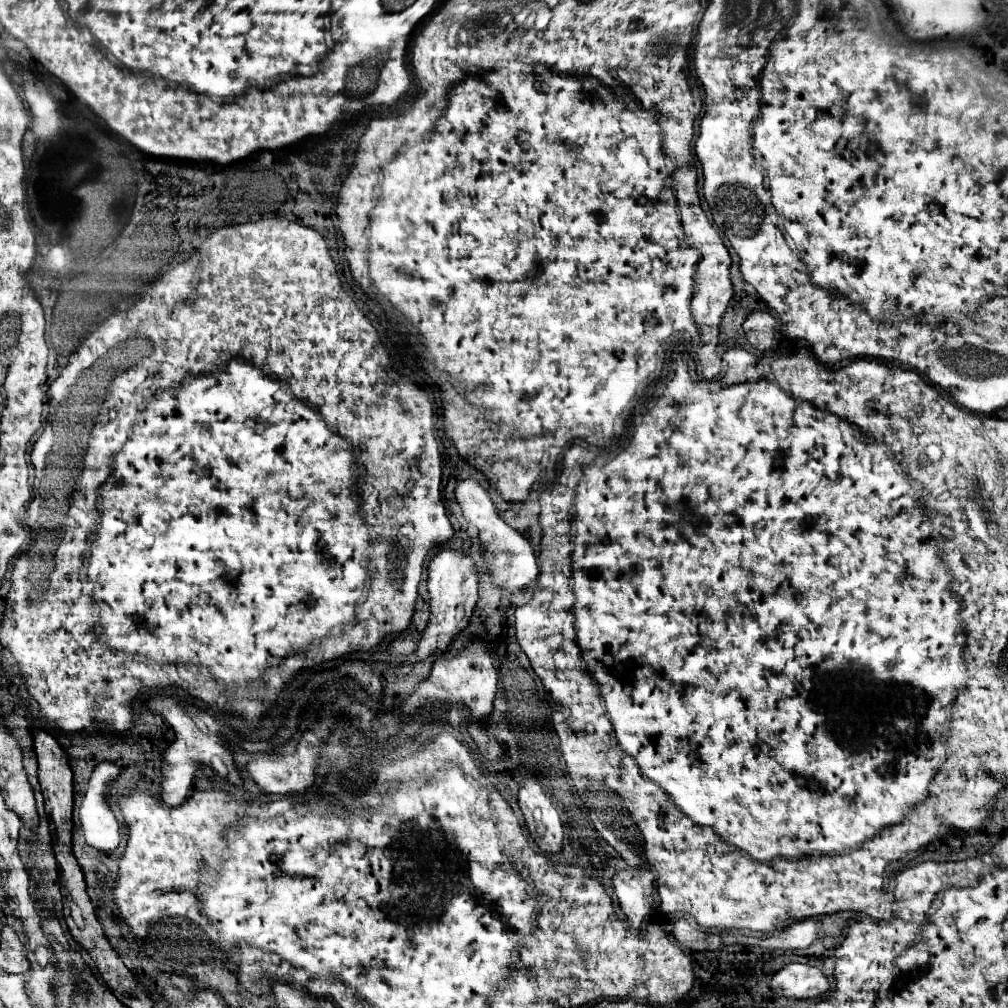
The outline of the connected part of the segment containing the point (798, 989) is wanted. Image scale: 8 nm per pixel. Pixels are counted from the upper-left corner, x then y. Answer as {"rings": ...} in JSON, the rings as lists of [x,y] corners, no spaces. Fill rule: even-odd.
{"rings":[[[788,964],[778,970],[770,980],[770,990],[776,996],[786,996],[794,1000],[810,1000],[828,992],[830,984],[826,976],[808,964]]]}

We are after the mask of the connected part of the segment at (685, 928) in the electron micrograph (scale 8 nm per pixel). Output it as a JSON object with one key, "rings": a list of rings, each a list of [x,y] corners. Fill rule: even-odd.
{"rings":[[[678,920],[674,924],[672,934],[688,950],[718,950],[724,946],[724,940],[720,934],[704,934],[702,930],[692,928],[686,920]]]}

